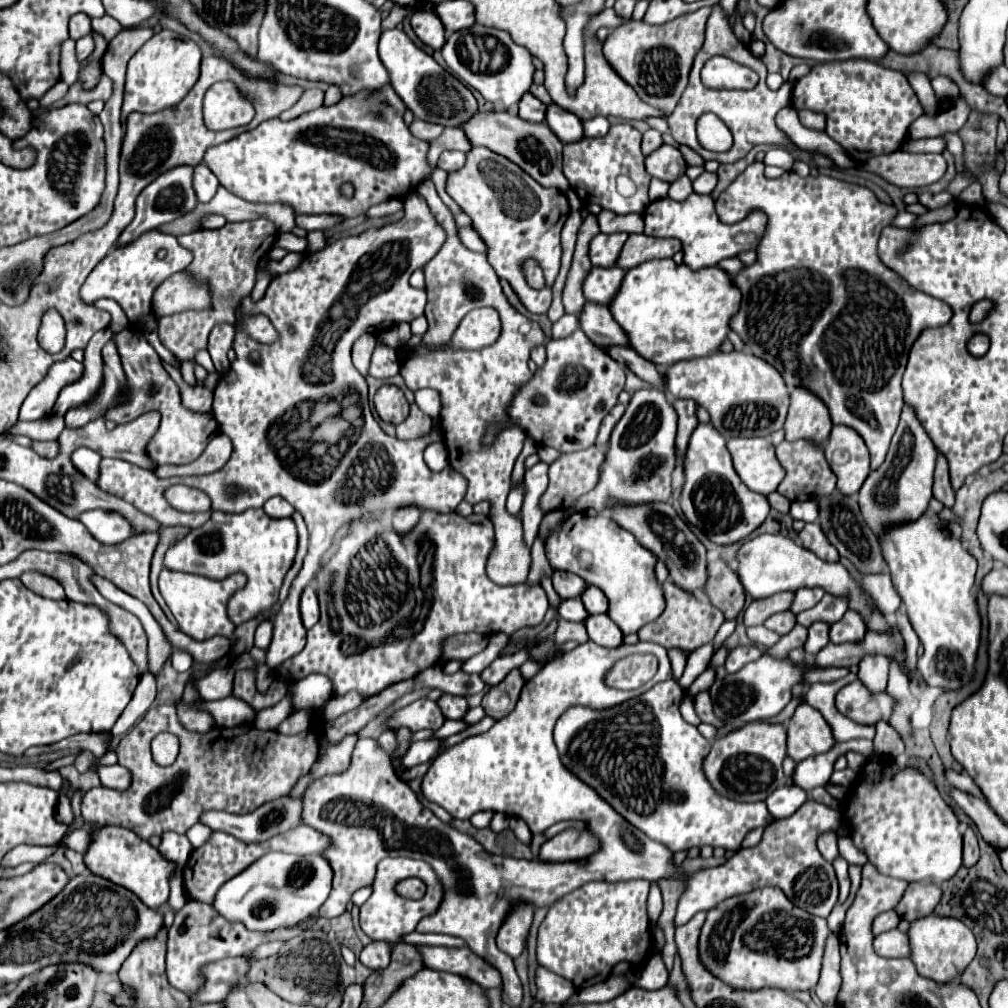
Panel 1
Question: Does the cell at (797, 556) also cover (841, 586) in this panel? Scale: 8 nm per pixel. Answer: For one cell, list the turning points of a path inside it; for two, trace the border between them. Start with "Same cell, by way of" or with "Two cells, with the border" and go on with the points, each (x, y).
Same cell, by way of (816, 572)

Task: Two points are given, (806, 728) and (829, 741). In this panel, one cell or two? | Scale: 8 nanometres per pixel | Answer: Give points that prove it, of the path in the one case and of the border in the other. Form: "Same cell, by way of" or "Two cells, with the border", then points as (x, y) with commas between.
Same cell, by way of (817, 740)

